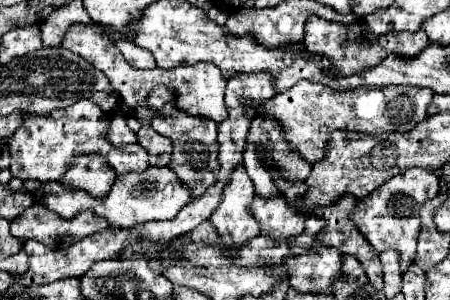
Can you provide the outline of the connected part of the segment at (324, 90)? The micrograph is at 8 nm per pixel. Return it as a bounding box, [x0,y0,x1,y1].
[259,82,433,162]

